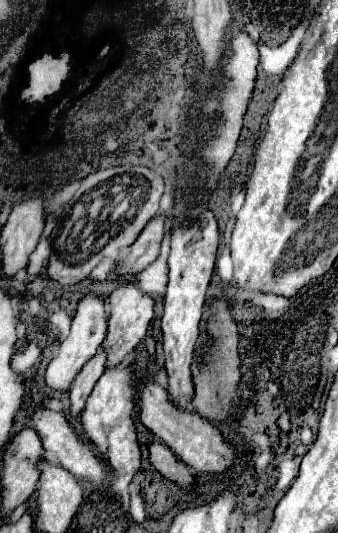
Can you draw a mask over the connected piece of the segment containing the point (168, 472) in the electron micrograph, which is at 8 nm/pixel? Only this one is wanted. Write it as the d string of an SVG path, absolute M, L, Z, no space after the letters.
M164 443L150 445L150 461L164 477L180 483L182 487L188 487L192 483L190 471L184 467L184 463L178 461L178 457Z

